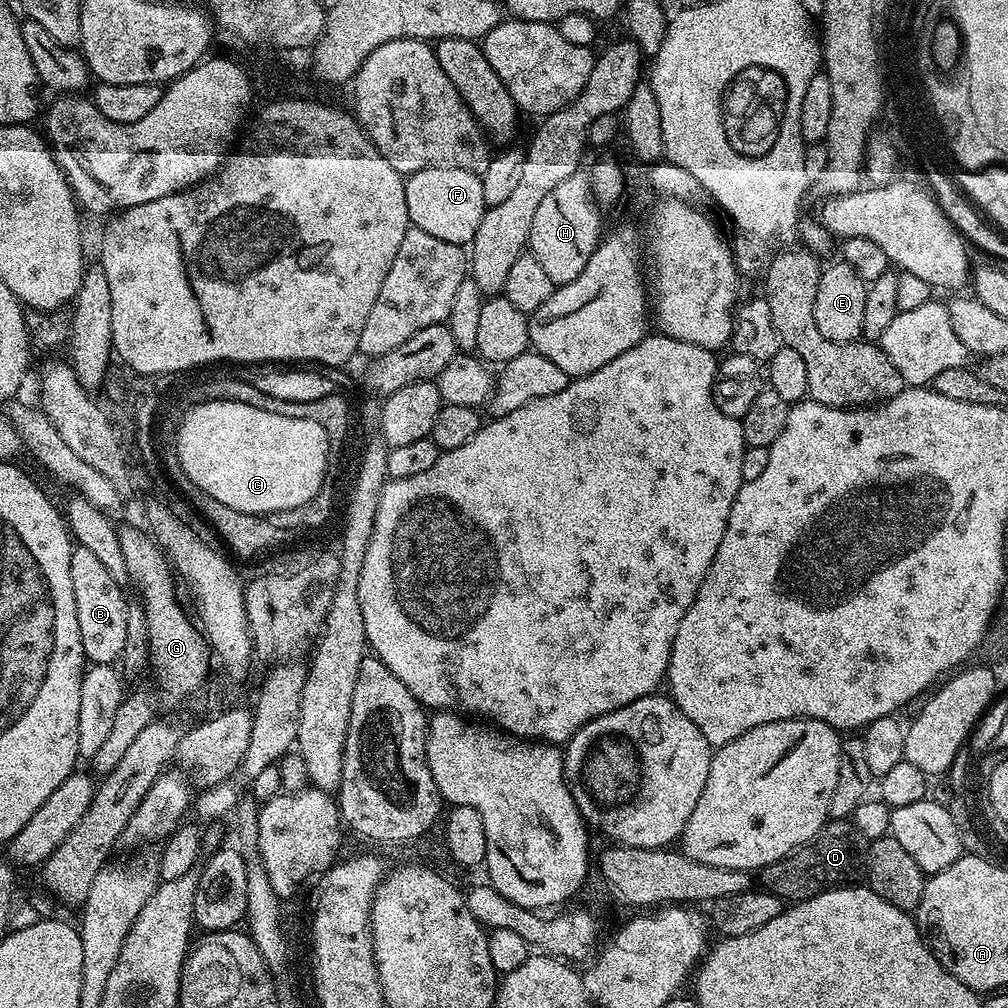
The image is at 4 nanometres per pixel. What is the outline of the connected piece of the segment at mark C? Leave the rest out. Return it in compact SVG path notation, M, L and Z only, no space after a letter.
M206 401L205 404L193 404L187 410L176 434L178 460L186 478L190 478L198 490L206 490L210 498L218 498L222 506L267 517L276 511L305 507L318 494L324 477L330 472L328 436L316 421L274 414L234 401Z

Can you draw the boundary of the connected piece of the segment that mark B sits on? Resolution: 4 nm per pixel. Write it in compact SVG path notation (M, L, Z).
M79 546L73 547L70 554L70 582L74 586L74 606L78 610L78 630L82 634L85 661L115 665L122 654L122 646L126 646L126 614L130 600L124 597L125 589L111 577L110 570L102 566L94 553Z

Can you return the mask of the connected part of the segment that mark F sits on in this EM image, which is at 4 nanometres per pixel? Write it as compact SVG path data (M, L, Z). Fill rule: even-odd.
M427 168L407 177L404 189L411 227L426 230L426 234L442 238L442 242L471 245L474 234L478 234L478 222L482 222L486 207L482 198L482 182L477 173L453 168Z

